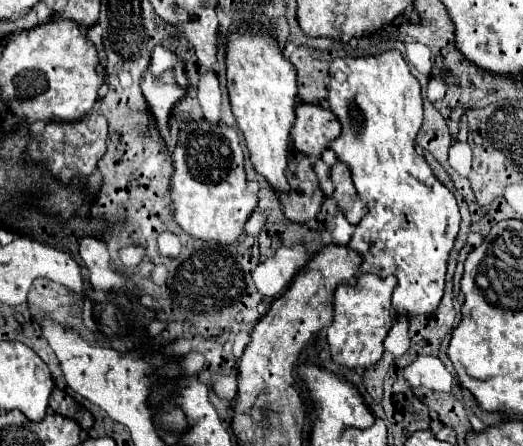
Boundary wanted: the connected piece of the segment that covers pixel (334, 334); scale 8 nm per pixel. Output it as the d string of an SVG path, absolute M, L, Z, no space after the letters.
M363 273L355 287L341 285L335 291L335 317L327 329L327 341L331 347L333 361L347 367L373 367L383 355L383 339L387 337L391 317L391 293L395 289L395 277L377 277Z

